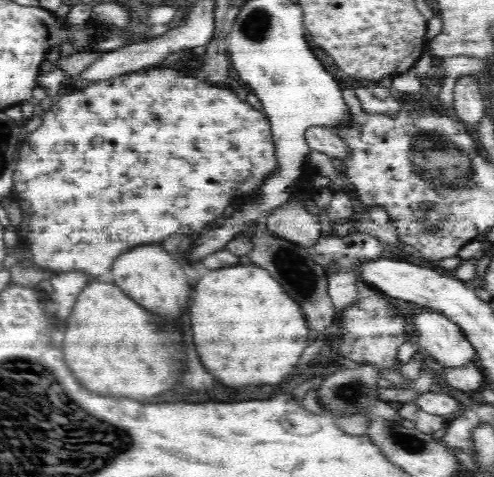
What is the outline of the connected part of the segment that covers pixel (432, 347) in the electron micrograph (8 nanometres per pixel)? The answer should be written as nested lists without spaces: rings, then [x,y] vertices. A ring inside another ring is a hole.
[[[422,310],[413,316],[416,341],[420,350],[443,367],[456,368],[476,361],[475,346],[468,341],[460,327],[445,314]]]

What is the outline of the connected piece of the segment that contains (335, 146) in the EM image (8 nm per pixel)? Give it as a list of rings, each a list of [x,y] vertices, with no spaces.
[[[310,126],[305,133],[306,143],[312,151],[318,151],[328,155],[330,159],[338,158],[346,161],[351,157],[350,146],[345,144],[345,140],[337,136],[334,129],[327,126]]]

